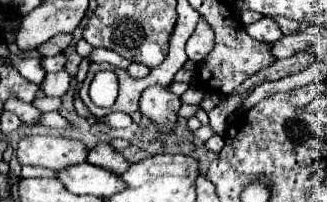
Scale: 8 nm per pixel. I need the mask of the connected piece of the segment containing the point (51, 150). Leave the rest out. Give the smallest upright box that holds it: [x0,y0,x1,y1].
[16,135,86,171]

